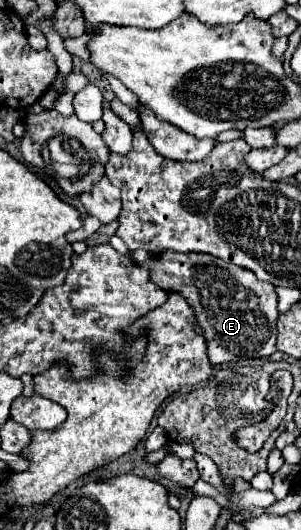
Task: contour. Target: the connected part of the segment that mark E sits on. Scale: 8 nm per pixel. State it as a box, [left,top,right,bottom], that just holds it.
[150,251,276,365]

